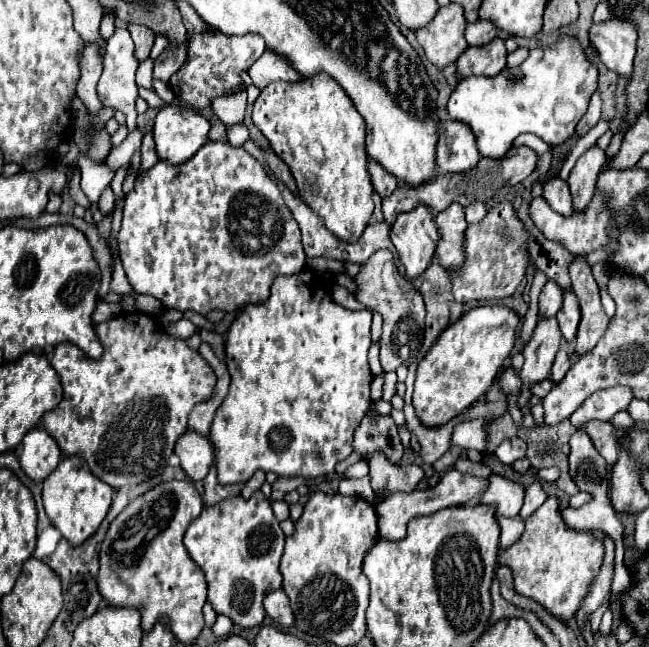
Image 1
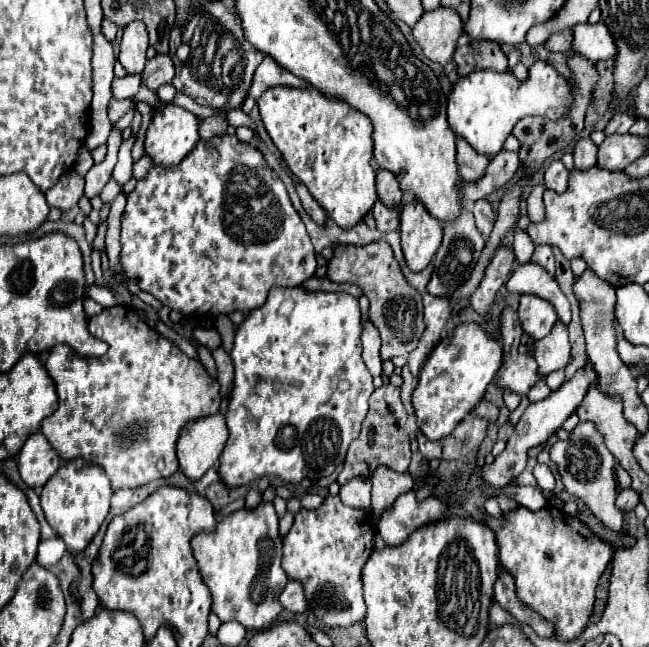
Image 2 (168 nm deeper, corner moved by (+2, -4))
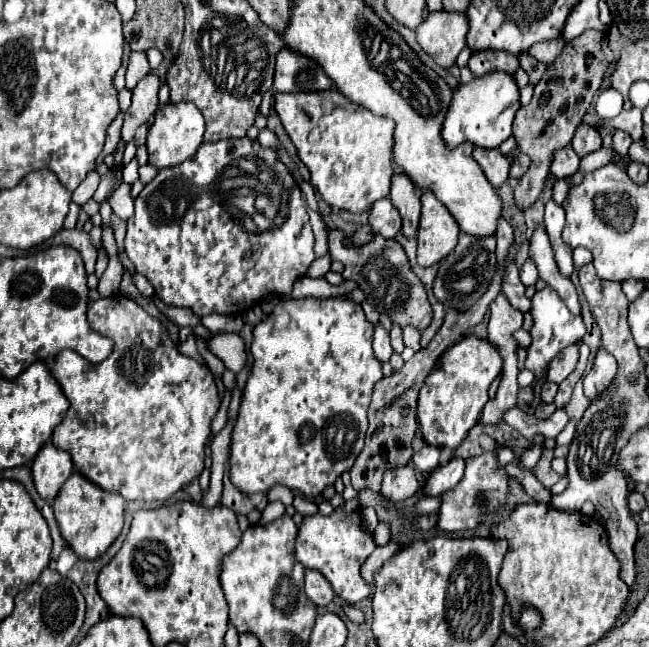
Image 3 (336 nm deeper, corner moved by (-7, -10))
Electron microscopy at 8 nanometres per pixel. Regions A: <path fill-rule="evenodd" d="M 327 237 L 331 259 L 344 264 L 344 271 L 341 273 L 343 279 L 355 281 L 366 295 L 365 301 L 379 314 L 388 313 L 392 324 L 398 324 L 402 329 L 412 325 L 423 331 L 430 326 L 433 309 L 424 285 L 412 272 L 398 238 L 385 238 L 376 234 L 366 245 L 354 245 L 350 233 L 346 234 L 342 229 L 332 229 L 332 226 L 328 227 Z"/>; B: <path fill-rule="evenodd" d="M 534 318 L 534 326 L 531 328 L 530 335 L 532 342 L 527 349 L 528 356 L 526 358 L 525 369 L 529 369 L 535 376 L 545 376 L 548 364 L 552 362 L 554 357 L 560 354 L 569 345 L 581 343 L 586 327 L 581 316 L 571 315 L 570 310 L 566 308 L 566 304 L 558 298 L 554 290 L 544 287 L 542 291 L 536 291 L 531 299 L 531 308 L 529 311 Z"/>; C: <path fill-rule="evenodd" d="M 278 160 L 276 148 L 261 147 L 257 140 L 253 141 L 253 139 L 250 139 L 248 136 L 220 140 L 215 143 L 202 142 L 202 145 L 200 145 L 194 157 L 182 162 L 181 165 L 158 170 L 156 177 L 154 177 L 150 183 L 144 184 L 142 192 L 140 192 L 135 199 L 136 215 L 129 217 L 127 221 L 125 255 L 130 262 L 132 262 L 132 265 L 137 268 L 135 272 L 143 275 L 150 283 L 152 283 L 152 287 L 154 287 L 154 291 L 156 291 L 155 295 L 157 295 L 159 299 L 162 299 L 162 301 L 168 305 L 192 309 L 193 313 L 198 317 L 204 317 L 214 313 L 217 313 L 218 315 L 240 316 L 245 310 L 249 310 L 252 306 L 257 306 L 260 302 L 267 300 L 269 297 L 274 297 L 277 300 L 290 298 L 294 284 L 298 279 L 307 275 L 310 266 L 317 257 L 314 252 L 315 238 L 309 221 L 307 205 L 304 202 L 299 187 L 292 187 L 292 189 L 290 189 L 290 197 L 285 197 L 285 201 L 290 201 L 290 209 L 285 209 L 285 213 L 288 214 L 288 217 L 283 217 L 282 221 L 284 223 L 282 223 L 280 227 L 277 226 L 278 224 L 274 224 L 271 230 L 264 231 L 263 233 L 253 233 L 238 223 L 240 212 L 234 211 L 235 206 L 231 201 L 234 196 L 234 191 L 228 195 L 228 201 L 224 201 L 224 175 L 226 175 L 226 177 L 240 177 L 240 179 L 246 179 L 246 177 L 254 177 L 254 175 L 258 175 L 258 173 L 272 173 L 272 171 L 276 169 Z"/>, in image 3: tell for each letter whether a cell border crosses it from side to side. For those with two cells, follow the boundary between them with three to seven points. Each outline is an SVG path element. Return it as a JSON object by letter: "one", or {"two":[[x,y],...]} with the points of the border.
{"A":"one","B":"one","C":"one"}

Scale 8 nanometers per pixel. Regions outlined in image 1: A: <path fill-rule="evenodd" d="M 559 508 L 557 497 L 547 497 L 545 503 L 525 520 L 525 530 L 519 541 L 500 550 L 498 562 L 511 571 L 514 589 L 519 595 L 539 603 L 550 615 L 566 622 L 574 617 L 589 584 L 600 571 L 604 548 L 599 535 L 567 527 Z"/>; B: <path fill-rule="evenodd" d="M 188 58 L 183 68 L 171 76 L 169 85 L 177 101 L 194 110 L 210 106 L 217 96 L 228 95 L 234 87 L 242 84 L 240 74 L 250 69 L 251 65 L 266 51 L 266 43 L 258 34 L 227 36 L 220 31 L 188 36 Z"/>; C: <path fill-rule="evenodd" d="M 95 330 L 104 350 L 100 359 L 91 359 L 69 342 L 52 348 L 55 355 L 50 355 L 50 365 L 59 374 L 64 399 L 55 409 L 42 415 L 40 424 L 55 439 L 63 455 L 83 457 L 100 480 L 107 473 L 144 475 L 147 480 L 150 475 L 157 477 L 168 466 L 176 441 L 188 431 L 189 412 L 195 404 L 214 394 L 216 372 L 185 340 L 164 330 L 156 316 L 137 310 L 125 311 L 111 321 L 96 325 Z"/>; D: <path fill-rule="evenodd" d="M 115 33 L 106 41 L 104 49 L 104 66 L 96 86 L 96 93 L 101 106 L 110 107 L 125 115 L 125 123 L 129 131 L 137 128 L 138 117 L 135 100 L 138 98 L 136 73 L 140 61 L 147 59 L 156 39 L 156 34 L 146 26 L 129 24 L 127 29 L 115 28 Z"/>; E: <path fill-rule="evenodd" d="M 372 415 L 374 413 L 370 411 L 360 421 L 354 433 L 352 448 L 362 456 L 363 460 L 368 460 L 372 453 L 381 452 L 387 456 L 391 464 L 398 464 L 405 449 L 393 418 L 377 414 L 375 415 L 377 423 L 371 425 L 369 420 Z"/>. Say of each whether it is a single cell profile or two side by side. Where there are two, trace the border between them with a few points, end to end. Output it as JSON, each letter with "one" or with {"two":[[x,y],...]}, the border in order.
{"A":"one","B":"one","C":"one","D":{"two":[[127,28],[134,46],[134,55],[139,62]]},"E":"one"}

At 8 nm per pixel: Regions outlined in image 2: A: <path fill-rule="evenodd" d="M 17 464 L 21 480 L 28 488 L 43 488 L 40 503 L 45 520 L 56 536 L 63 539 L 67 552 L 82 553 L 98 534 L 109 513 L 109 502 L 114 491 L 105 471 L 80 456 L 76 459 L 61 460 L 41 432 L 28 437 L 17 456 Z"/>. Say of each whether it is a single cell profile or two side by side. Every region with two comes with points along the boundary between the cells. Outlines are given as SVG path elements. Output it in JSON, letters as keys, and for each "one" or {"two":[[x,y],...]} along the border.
{"A":{"two":[[63,461],[53,474],[42,487]]}}

